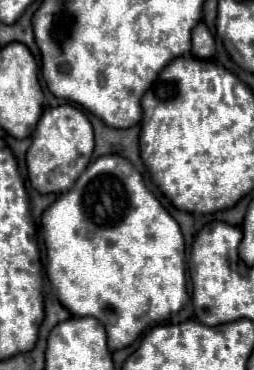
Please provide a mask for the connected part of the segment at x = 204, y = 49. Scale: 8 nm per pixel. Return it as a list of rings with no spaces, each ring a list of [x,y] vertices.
[[[200,22],[192,30],[192,54],[196,58],[212,58],[214,56],[214,38],[204,22]]]

